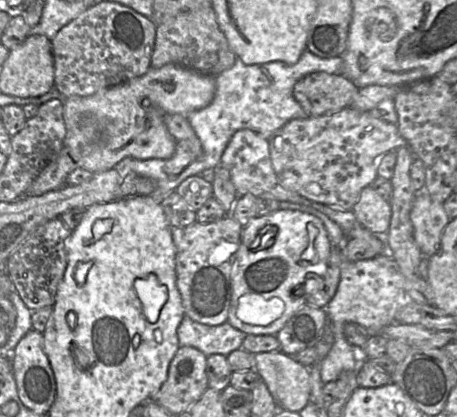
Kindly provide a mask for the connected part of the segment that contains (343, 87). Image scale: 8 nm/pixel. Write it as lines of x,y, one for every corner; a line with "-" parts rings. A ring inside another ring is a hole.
313,72
295,84
293,96
308,116
322,116
351,106
358,90
342,74

